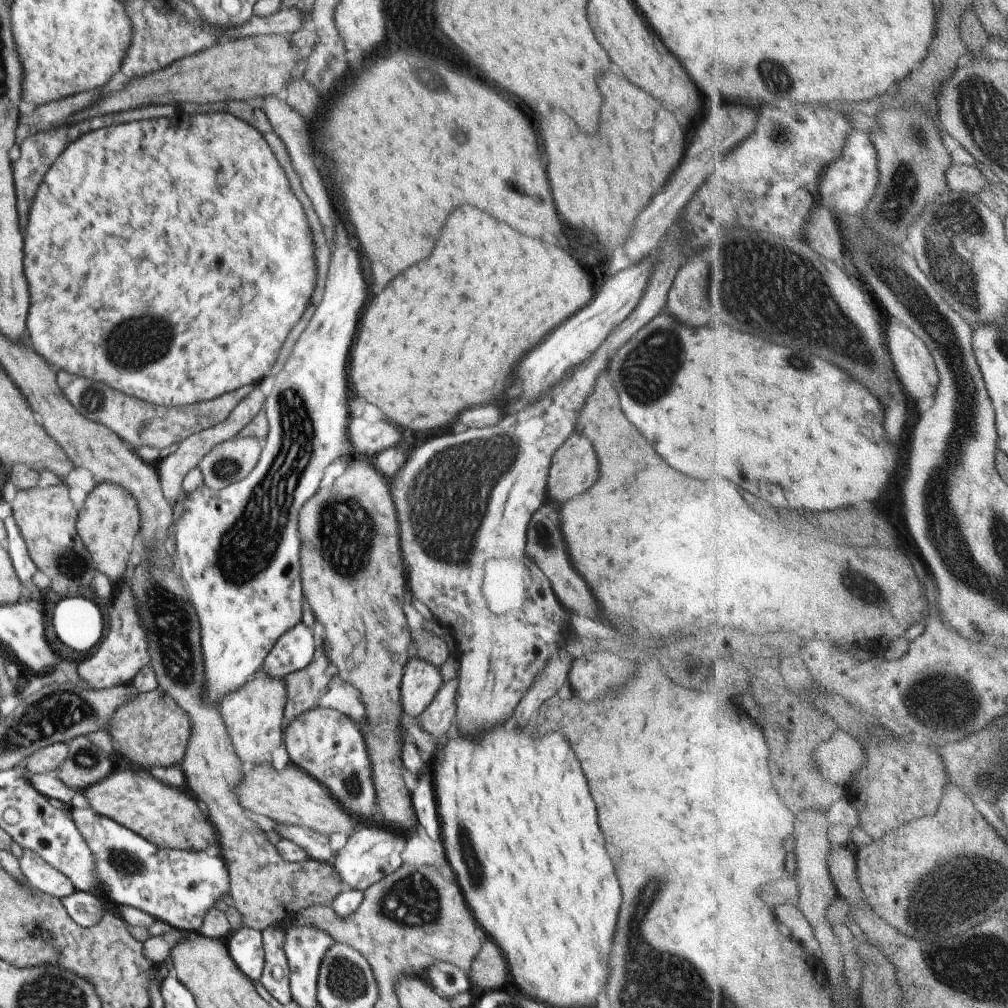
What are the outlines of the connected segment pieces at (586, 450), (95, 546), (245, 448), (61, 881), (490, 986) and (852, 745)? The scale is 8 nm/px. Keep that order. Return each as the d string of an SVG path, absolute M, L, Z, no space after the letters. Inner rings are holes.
M576 434L568 436L564 446L558 448L556 454L559 454L559 460L551 462L547 478L547 496L549 501L552 498L562 504L578 494L584 494L594 484L598 476L598 460L590 442Z
M112 482L97 484L77 514L76 528L97 570L106 574L114 584L123 580L128 575L128 560L135 556L139 542L140 510L132 494Z
M237 435L214 446L198 464L203 484L212 490L222 490L239 483L254 470L262 449L252 435Z
M23 850L19 864L26 880L46 896L62 899L75 891L74 884L68 876L50 866L32 850Z
M488 938L482 944L480 954L476 956L476 966L472 966L467 973L471 984L482 988L486 993L500 990L500 986L508 978L508 966L502 950Z
M838 729L837 734L821 744L816 755L819 770L832 783L848 783L867 761L866 750L852 734Z

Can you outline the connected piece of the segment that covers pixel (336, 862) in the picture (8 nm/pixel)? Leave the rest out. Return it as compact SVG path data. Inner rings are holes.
M368 822L348 837L345 846L336 852L332 864L350 889L365 891L402 866L402 850L408 844L408 837L404 832L383 823L372 825Z

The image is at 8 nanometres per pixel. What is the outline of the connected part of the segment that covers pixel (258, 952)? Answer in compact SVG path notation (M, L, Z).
M244 927L226 940L229 954L236 966L252 981L262 976L265 965L262 931Z

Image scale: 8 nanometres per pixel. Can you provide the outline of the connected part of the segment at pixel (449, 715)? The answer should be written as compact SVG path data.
M458 678L444 683L440 692L436 694L434 702L428 706L428 710L424 714L420 714L418 718L420 726L426 732L430 732L432 736L434 734L446 734L452 728L454 714L456 714L454 698L458 696L456 690L458 690Z

